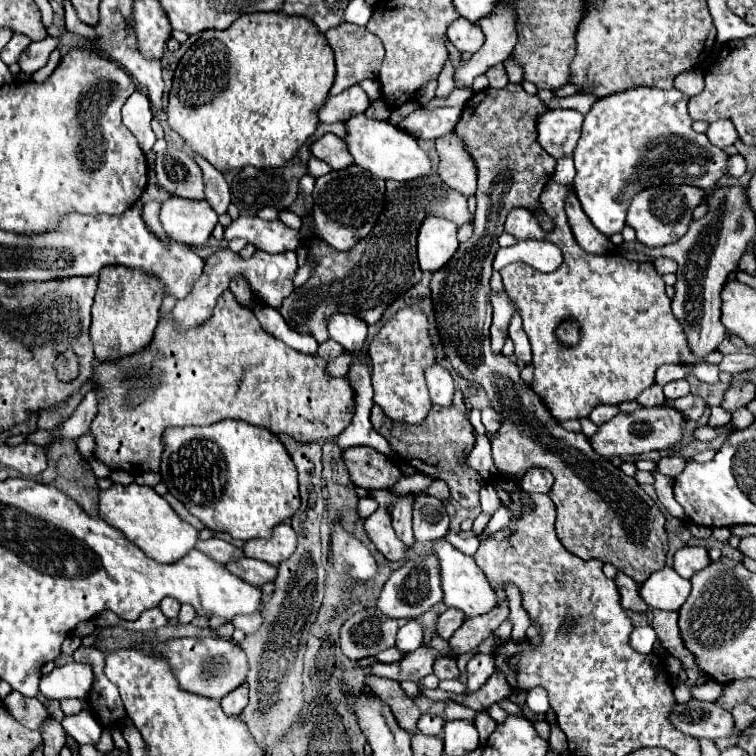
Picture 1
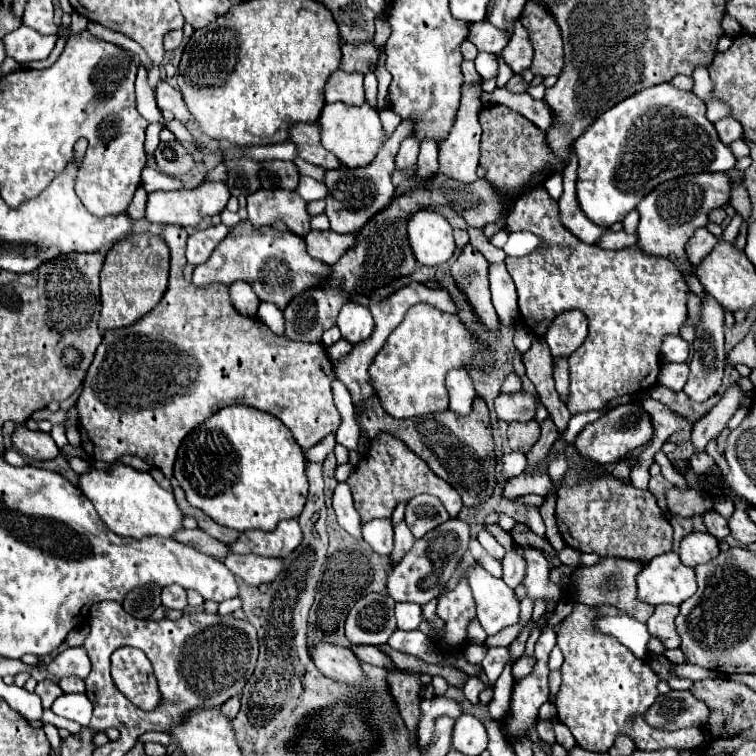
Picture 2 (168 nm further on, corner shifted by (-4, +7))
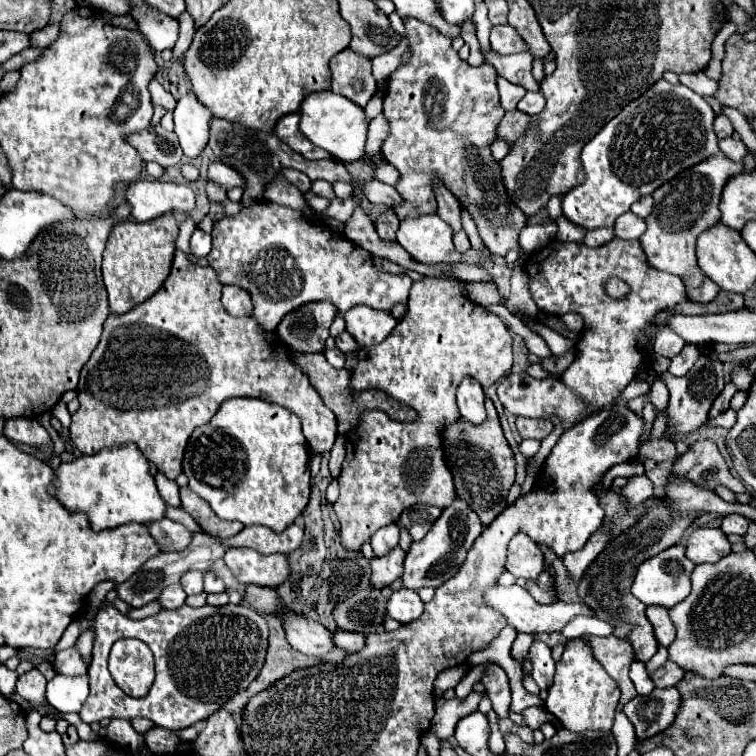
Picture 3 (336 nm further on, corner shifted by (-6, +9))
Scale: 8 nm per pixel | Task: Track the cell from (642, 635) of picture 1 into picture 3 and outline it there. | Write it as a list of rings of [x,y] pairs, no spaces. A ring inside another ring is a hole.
[[[579,617],[579,619],[571,619],[571,623],[567,623],[567,627],[563,627],[561,637],[563,641],[575,639],[575,637],[583,637],[583,635],[597,635],[597,637],[609,637],[613,635],[611,625],[607,625],[607,621],[599,619],[599,617]]]

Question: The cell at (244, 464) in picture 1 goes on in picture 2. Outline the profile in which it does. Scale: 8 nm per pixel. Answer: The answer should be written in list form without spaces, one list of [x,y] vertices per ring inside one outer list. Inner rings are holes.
[[[229,405],[191,431],[179,447],[175,461],[175,479],[187,495],[187,501],[205,511],[215,523],[237,531],[263,529],[273,531],[279,521],[299,517],[307,501],[305,455],[291,431],[275,415],[245,405]]]

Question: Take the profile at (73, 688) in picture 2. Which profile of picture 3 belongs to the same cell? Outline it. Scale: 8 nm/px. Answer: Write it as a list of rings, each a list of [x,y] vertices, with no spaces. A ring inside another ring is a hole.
[[[75,647],[55,653],[53,667],[57,669],[57,673],[67,675],[67,677],[81,677],[81,675],[87,675],[87,665],[83,663],[83,659],[79,657],[79,653],[77,653]]]

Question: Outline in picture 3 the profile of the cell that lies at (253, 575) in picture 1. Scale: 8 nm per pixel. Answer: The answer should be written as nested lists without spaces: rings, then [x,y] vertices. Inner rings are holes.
[[[229,549],[225,553],[225,563],[245,585],[267,585],[277,587],[289,575],[289,565],[285,555],[261,555],[253,549]]]

